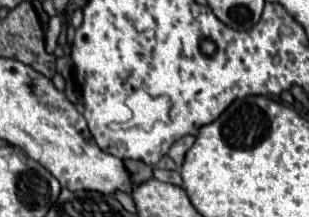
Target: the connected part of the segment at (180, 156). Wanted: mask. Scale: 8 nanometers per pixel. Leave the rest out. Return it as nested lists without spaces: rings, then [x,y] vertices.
[[[186,135],[186,137],[182,137],[182,139],[178,139],[172,147],[170,147],[170,151],[168,151],[168,155],[172,157],[172,161],[180,167],[182,165],[182,161],[184,161],[184,155],[186,155],[186,151],[192,147],[192,143],[194,143],[194,137],[192,135]]]

